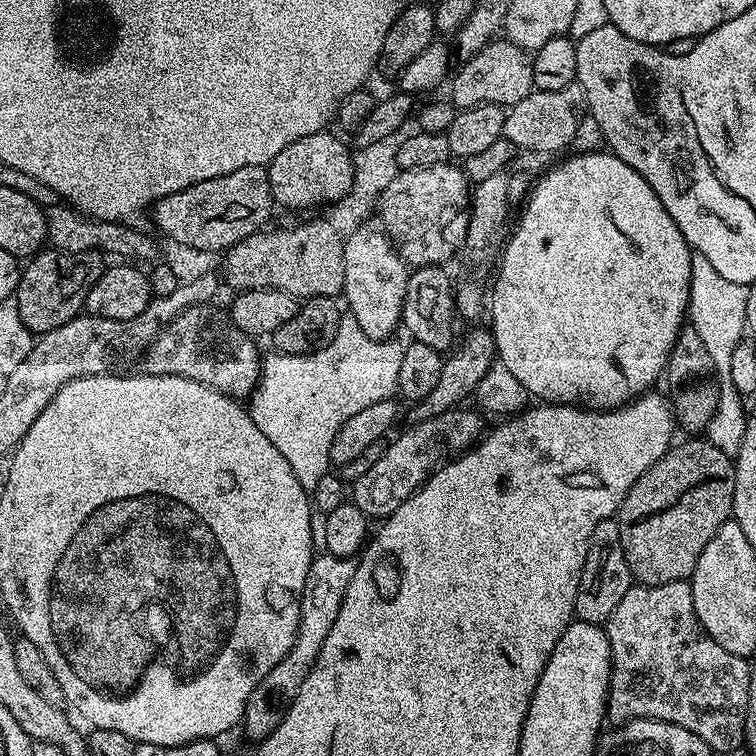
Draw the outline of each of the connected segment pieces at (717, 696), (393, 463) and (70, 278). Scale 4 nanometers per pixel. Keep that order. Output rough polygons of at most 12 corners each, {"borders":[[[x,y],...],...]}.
{"borders":[[[688,580],[634,586],[606,625],[606,720],[744,744],[753,665]],[[457,406],[406,427],[351,485],[351,503],[387,518],[440,465],[481,439]],[[41,250],[14,303],[33,334],[85,311],[106,267],[98,252]]]}

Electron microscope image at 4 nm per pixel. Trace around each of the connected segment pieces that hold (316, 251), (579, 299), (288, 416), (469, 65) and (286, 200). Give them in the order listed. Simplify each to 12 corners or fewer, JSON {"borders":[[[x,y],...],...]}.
{"borders":[[[328,218],[223,253],[236,292],[339,297],[345,237]],[[607,150],[535,181],[490,288],[529,397],[665,375],[693,251]],[[349,314],[325,348],[269,351],[254,426],[311,493],[346,418],[397,391],[404,344]],[[497,38],[451,77],[457,109],[534,91],[532,56]],[[332,130],[290,142],[266,166],[284,208],[331,205],[353,153]]]}

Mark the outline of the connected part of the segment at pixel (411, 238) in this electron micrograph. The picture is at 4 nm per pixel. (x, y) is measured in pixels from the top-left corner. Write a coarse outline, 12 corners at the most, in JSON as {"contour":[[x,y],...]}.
{"contour":[[454,164],[400,170],[379,223],[413,269],[463,249],[470,181]]}

